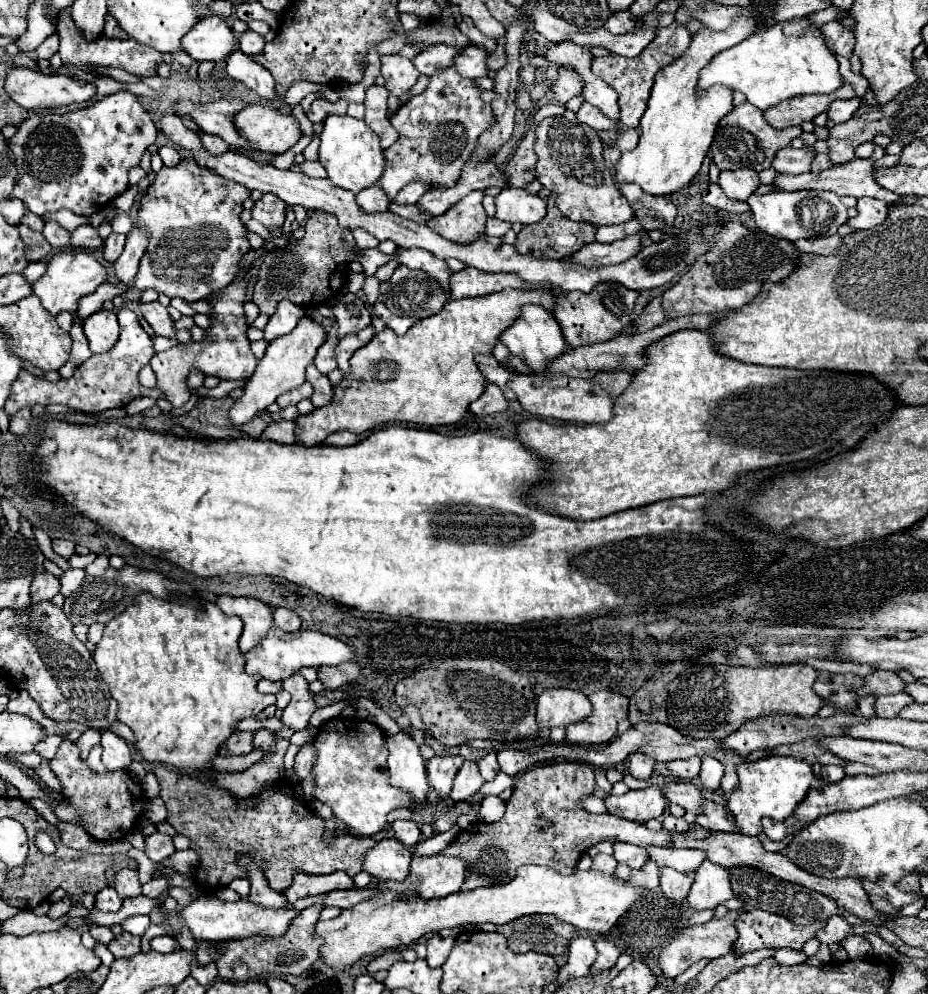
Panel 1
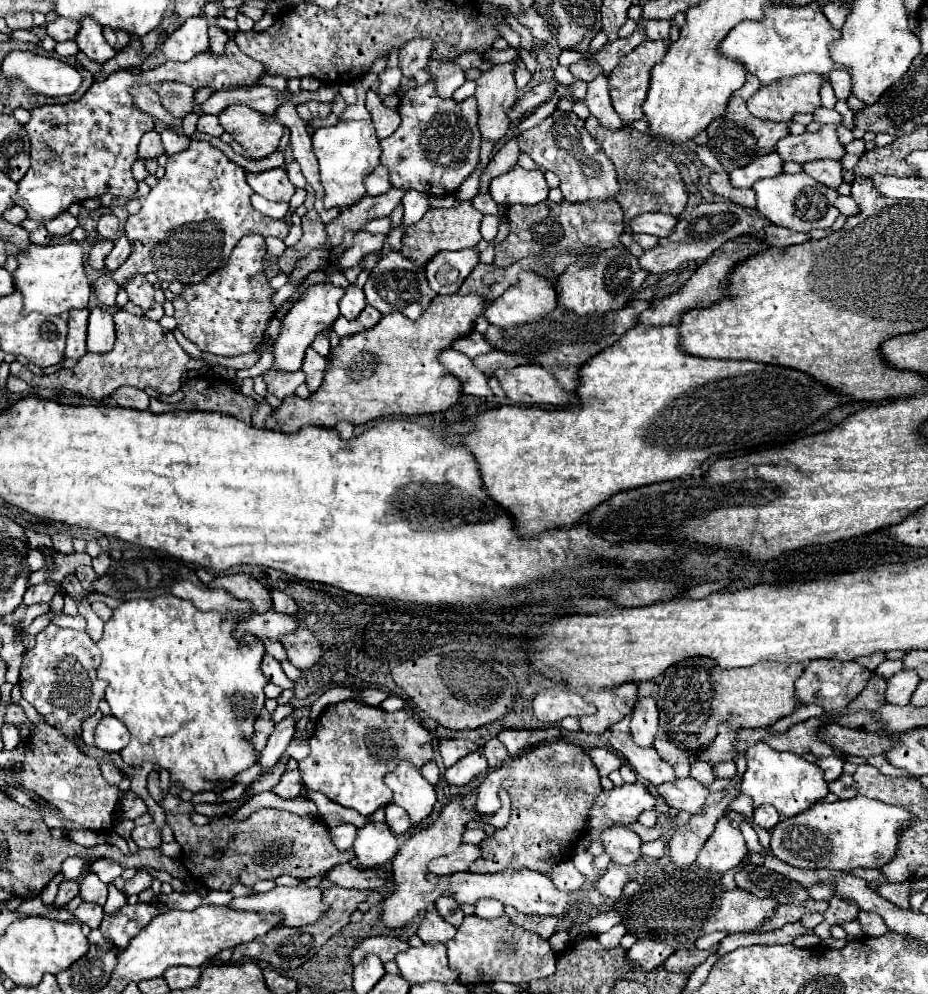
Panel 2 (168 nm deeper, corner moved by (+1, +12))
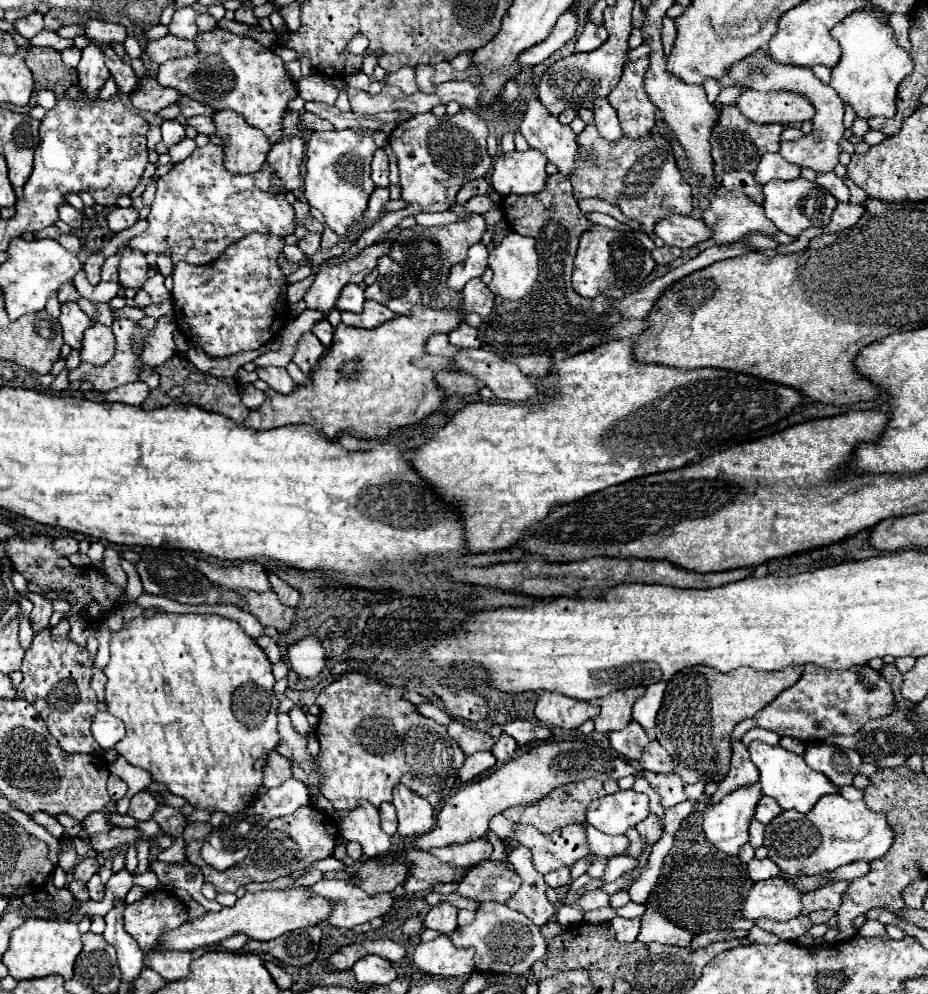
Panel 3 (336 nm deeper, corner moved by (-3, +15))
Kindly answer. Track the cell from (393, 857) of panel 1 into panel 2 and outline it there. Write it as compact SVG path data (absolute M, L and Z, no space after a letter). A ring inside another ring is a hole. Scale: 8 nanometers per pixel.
M370 821L356 831L356 841L352 849L362 867L376 867L394 859L400 843L386 823Z

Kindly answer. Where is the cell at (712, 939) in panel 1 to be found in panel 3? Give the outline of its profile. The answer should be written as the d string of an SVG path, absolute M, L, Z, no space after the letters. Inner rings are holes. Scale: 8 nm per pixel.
M776 876L762 880L750 888L740 914L748 920L768 918L776 922L788 922L800 914L800 894L802 892L790 878Z

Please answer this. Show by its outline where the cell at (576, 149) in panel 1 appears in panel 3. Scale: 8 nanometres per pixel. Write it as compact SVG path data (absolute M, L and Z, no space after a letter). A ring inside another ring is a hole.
M529 66L526 70L523 70L516 77L516 81L522 86L522 96L524 100L528 100L528 110L522 118L522 126L520 126L520 132L522 136L526 138L526 142L530 144L530 148L536 148L540 152L544 152L544 156L548 158L550 164L558 166L558 172L564 174L566 178L570 178L574 172L576 172L576 158L580 156L578 150L578 142L576 142L576 132L568 126L568 124L562 124L558 120L558 116L552 116L542 104L540 100L534 96L534 83L533 83L533 67Z

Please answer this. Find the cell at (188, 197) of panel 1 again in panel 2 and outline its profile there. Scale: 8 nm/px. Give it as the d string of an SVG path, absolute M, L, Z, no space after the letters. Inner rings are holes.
M190 141L190 147L170 155L166 173L158 185L142 199L138 215L128 217L124 235L134 243L132 255L124 265L110 273L118 283L124 283L136 273L152 273L160 281L200 283L210 273L220 269L236 243L252 233L264 237L286 239L290 227L284 219L264 217L250 203L254 191L246 183L246 171L230 161L220 149L206 141Z

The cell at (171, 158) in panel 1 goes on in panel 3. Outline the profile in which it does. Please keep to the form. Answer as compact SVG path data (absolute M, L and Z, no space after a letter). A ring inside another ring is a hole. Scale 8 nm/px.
M164 120L162 122L162 142L166 146L178 144L184 138L186 138L186 134L184 134L184 126L180 122L176 122L176 120Z

